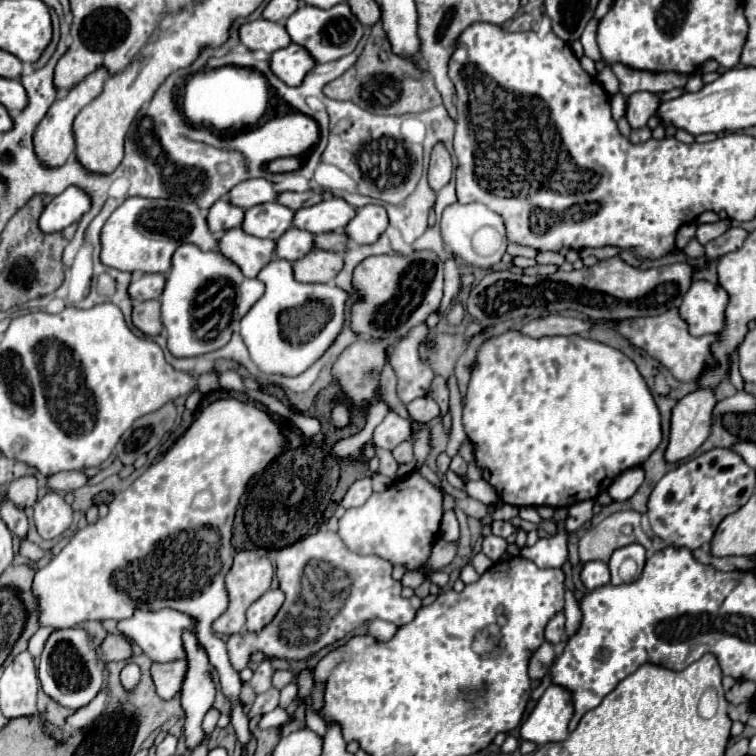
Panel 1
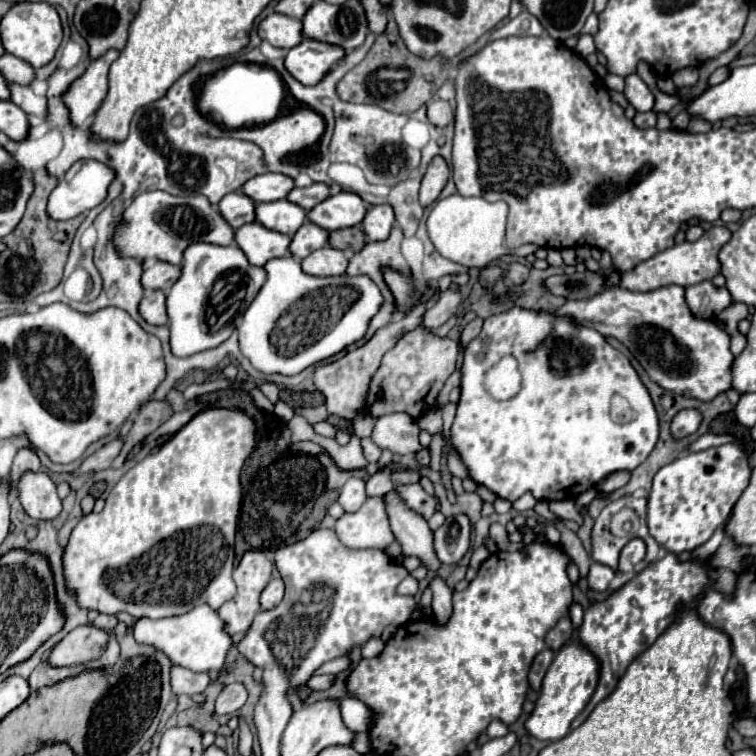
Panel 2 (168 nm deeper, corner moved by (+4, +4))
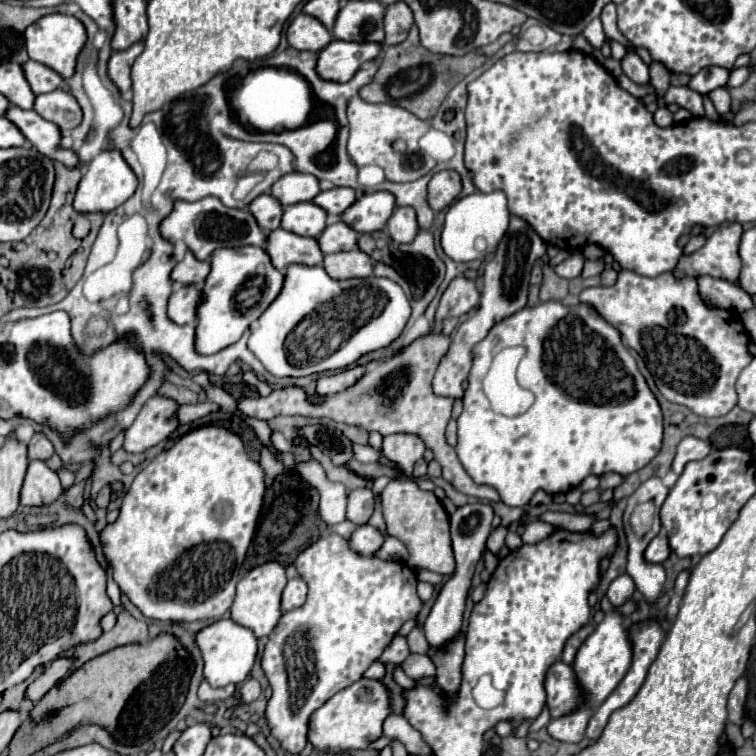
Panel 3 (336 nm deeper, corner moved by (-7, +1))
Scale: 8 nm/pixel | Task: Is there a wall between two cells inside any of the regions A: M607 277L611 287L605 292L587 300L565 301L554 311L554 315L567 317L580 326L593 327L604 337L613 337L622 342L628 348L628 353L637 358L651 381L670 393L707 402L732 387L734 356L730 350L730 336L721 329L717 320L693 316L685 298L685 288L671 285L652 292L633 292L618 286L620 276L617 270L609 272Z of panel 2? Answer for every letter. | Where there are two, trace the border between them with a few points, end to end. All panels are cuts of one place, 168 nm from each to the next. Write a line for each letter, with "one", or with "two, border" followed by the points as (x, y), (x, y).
A: one

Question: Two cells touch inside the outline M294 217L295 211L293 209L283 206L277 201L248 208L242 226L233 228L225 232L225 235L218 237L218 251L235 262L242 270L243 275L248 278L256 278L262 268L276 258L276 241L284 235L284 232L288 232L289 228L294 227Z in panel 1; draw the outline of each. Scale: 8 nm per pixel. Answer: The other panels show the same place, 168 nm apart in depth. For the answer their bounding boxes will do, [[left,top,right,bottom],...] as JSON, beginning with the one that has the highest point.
[[242,202,295,241],[218,228,276,278]]

